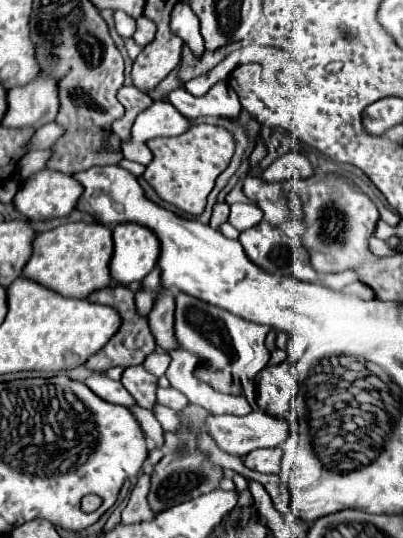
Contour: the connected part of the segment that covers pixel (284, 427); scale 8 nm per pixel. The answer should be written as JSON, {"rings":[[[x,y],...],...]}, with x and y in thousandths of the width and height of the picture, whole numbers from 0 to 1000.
{"rings":[[[623,766],[613,773],[568,773],[568,770],[519,773],[514,777],[514,799],[548,836],[583,844],[583,848],[613,848],[618,840],[628,840],[638,833],[697,829],[717,814],[722,792],[717,792],[712,777],[682,777],[682,773],[658,770],[658,766]]]}

